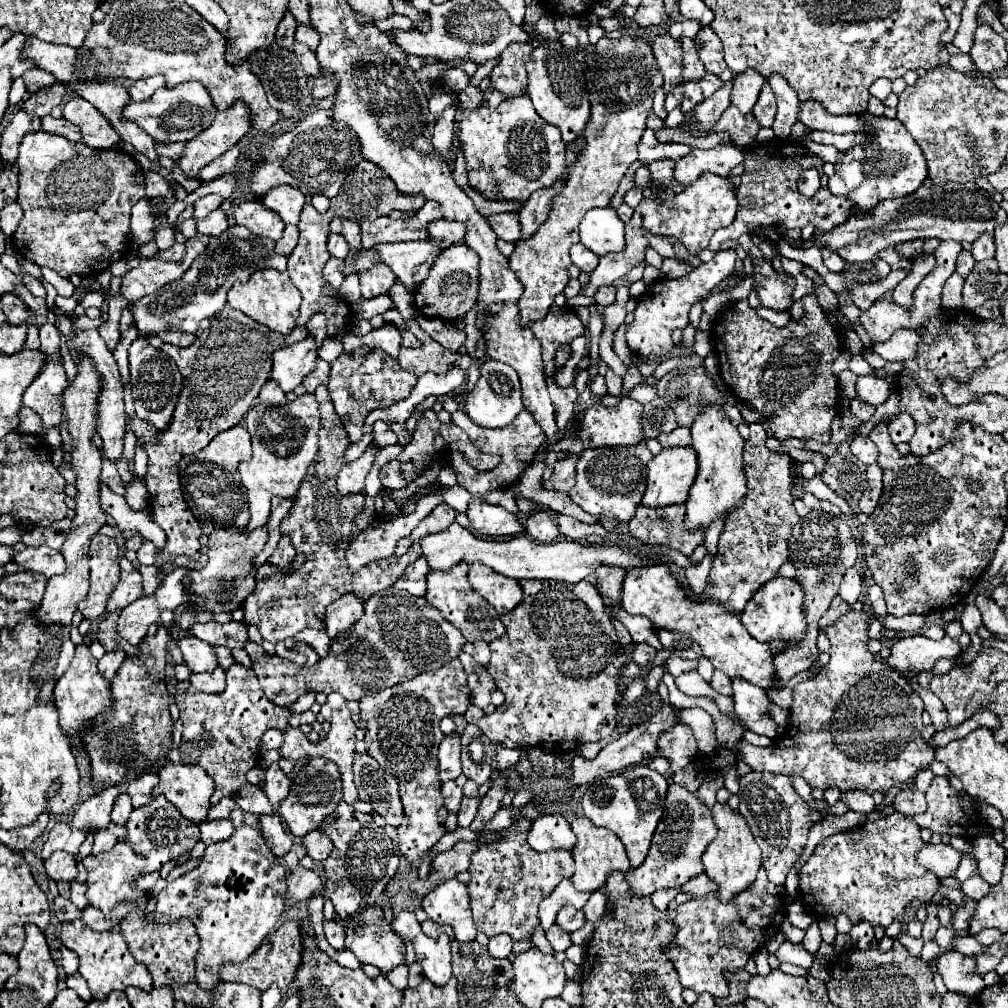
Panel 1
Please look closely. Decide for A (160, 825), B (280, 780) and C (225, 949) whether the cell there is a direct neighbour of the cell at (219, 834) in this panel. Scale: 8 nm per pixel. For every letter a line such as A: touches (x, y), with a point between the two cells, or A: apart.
A: touches (199, 831)
B: apart
C: touches (224, 839)

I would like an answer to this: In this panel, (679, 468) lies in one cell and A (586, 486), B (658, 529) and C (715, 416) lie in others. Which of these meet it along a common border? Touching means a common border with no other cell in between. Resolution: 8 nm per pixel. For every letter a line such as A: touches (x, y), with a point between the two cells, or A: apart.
A: touches (645, 479)
B: touches (661, 506)
C: touches (696, 473)

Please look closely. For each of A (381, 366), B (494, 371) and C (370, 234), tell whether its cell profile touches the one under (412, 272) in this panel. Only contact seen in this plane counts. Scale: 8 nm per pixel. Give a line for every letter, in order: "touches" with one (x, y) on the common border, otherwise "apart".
A: apart
B: apart
C: touches (393, 242)

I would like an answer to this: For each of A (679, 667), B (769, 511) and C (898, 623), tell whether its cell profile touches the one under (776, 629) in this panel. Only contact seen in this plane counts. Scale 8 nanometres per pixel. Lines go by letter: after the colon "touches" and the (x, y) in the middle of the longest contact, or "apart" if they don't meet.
A: apart
B: touches (756, 592)
C: apart

